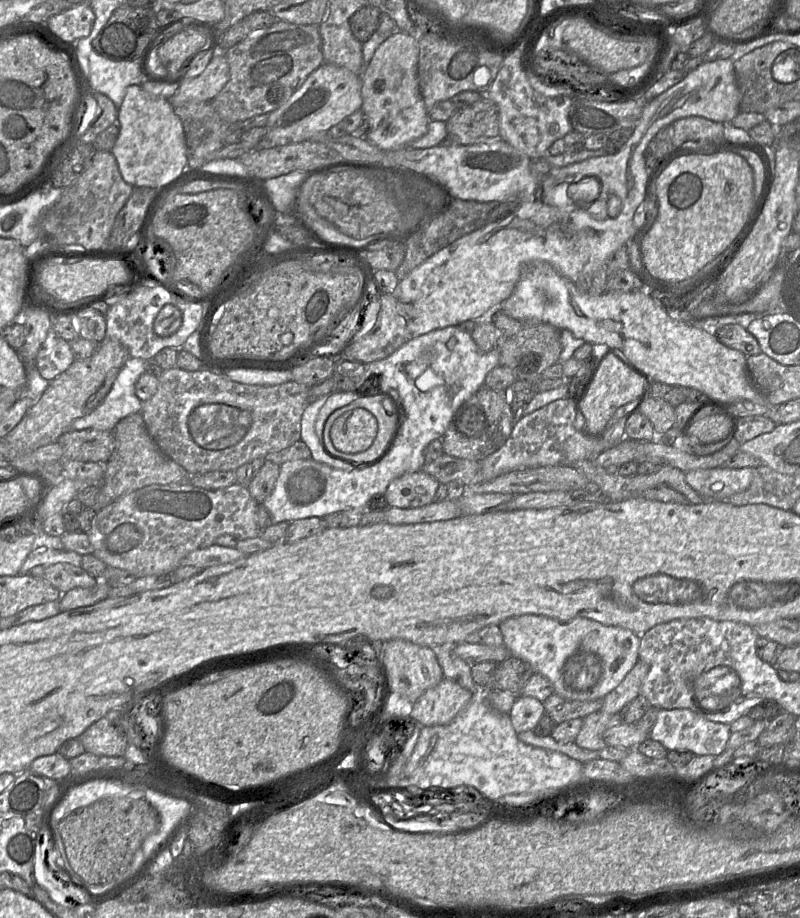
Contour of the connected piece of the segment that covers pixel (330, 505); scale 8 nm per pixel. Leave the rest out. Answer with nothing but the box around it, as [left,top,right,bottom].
[262,326,499,523]

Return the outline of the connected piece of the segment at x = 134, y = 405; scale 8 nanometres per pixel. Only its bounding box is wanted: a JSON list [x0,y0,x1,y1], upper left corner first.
[71,358,144,431]

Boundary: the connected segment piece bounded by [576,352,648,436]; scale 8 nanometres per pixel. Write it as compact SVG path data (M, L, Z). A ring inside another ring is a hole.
M614 352L607 354L579 403L580 412L577 413L576 425L581 429L580 423L583 423L587 431L600 436L607 429L607 423L614 412L620 406L645 394L647 387L648 378L642 376L633 365L625 363Z

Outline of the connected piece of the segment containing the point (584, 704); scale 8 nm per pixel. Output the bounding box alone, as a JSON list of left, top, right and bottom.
[543,693,603,724]

